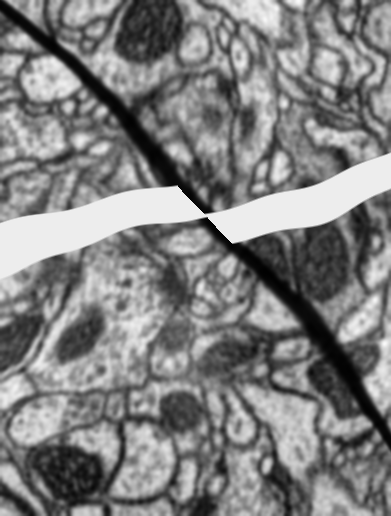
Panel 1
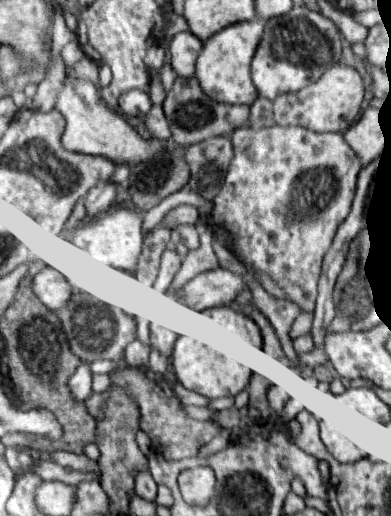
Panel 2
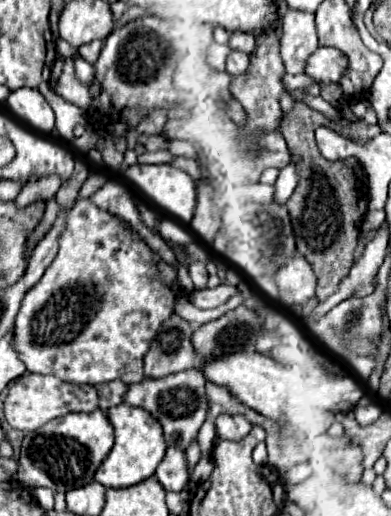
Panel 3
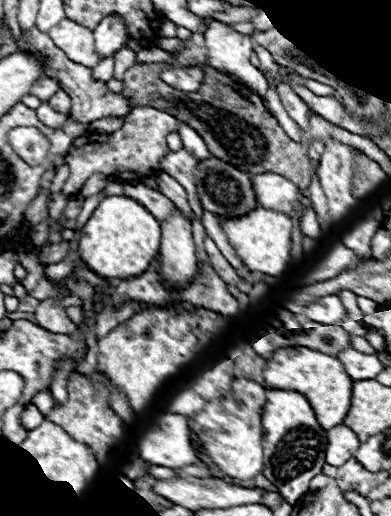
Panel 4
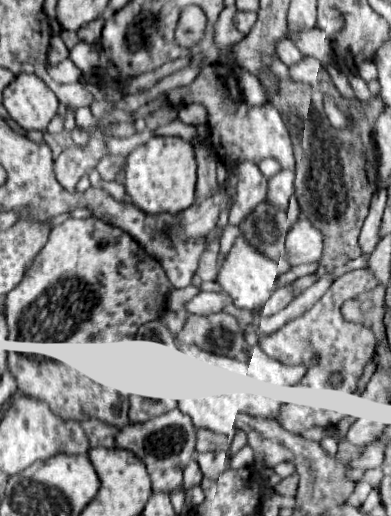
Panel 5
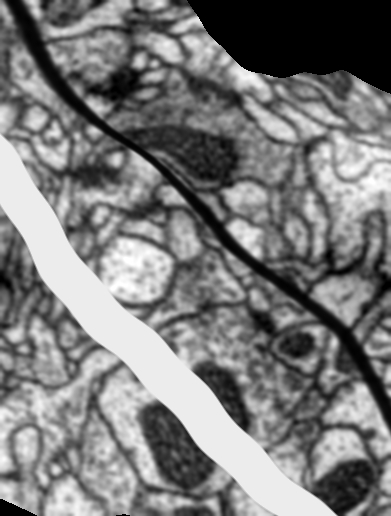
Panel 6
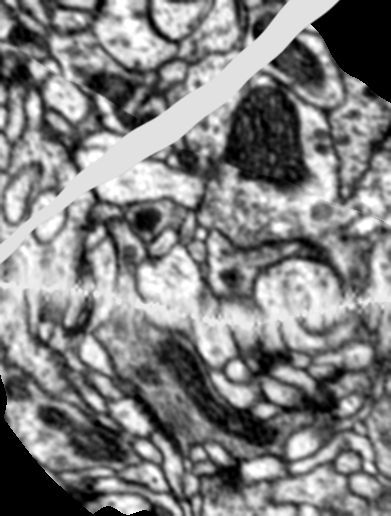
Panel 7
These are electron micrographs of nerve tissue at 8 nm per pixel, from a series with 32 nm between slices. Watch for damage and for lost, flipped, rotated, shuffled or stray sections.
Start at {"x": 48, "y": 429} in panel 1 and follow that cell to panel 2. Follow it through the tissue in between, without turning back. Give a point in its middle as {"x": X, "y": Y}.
{"x": 332, "y": 102}

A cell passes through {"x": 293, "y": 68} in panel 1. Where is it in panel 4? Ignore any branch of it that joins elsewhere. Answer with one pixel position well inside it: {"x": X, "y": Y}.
{"x": 79, "y": 43}

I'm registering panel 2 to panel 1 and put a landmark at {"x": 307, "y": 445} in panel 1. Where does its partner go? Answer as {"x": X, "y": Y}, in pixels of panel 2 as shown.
{"x": 66, "y": 101}

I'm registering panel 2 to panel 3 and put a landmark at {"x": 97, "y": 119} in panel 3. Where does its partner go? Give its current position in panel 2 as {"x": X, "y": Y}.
{"x": 278, "y": 438}

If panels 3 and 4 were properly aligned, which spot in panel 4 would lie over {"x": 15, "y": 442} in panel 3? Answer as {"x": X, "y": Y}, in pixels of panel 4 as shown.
{"x": 265, "y": 485}

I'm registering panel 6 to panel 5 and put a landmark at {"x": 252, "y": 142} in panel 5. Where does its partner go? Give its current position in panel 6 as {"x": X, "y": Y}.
{"x": 148, "y": 179}

